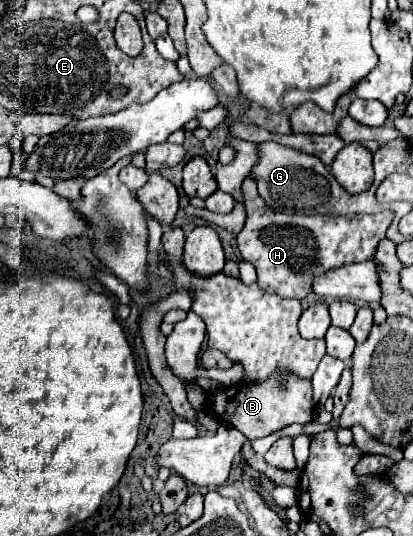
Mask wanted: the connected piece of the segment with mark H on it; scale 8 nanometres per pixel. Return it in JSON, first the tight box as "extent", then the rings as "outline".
{"extent":[237,178,393,300],"outline":[[[251,178],[243,180],[243,206],[247,220],[237,234],[237,246],[245,260],[257,268],[257,284],[267,294],[281,298],[303,300],[313,292],[313,278],[323,276],[333,268],[363,262],[375,256],[377,244],[393,220],[393,212],[379,214],[347,214],[347,216],[287,216],[275,212],[257,194],[257,184]]]}

